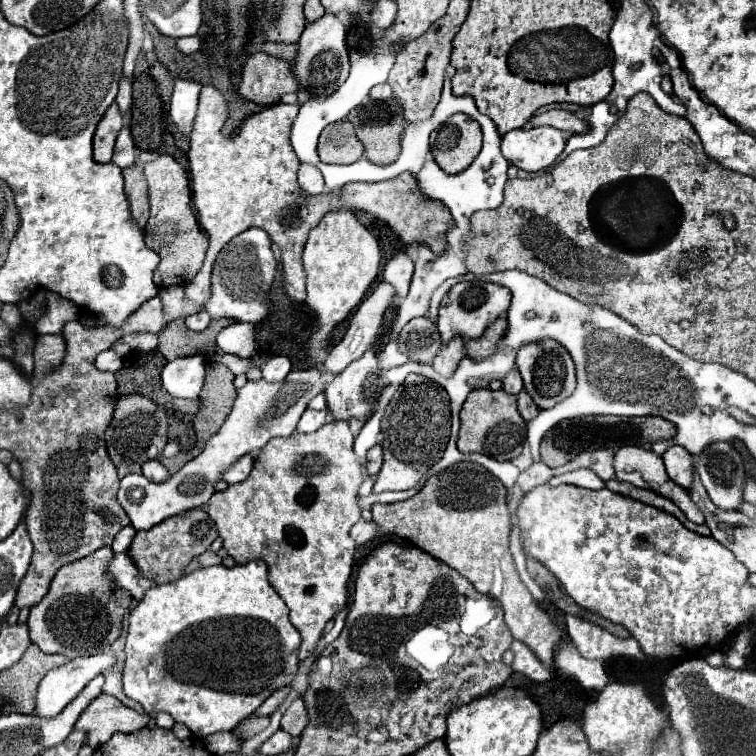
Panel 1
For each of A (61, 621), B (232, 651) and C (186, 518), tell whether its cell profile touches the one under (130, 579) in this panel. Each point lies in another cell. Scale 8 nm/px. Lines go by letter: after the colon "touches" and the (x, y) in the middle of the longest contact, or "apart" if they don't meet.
A: touches (115, 580)
B: touches (145, 592)
C: touches (138, 569)

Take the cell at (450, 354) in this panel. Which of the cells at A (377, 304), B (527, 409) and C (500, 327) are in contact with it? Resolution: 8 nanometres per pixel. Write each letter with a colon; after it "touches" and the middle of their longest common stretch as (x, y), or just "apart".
A: apart
B: apart
C: touches (465, 348)

